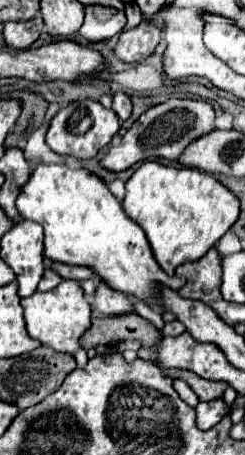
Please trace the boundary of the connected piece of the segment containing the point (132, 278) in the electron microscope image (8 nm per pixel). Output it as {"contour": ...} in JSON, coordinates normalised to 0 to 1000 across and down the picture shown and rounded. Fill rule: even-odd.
{"contour":[[[208,358],[151,363],[69,433],[69,459],[94,481],[176,495],[184,560],[208,574],[371,587],[412,622],[461,640],[543,648],[616,679],[657,684],[665,631],[731,640],[755,626],[747,609],[690,609],[665,600],[624,569],[584,503],[518,477],[437,407],[347,371],[282,371],[273,363]]]}

